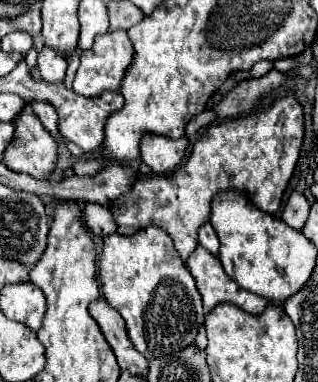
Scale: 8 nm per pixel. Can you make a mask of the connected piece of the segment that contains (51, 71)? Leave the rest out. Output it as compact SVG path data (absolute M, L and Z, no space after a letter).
M44 47L38 55L38 69L44 83L60 83L66 73L66 61L52 49Z

